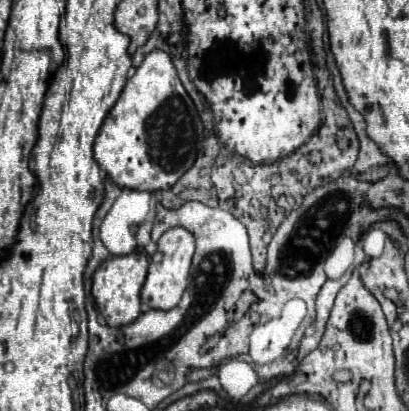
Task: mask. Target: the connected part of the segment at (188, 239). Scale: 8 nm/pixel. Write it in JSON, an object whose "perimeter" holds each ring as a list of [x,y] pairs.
{"perimeter":[[[175,226],[169,228],[157,242],[157,252],[151,256],[151,264],[149,264],[149,274],[145,280],[145,286],[141,290],[141,300],[145,304],[149,304],[155,310],[171,310],[179,304],[185,286],[187,286],[187,278],[189,278],[189,268],[191,268],[191,258],[195,252],[195,238],[193,234],[183,228],[183,226]]]}

